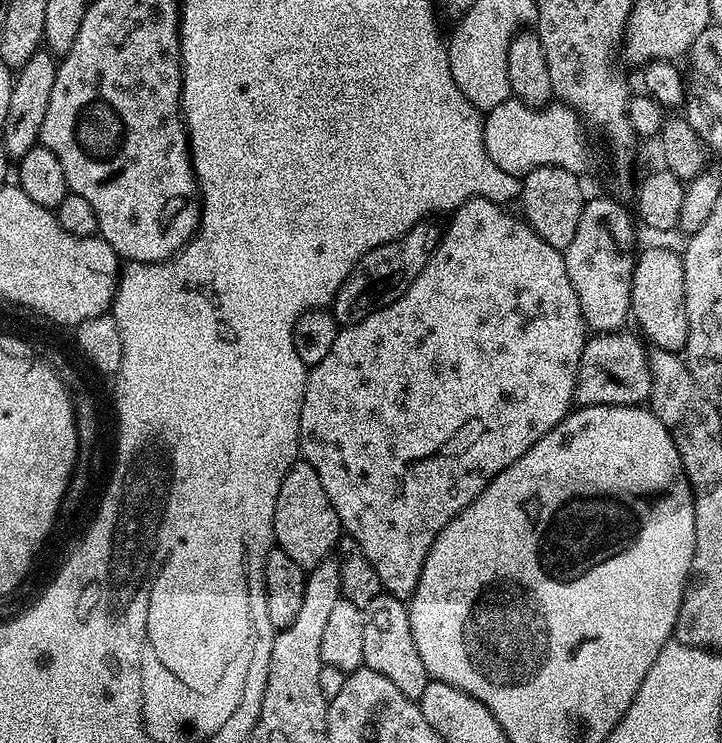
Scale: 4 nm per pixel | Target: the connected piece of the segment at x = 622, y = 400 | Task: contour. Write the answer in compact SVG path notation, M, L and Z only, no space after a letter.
M628 331L601 332L585 339L574 386L574 401L579 407L607 404L640 406L647 401L652 389L652 375L648 365L649 349L635 331Z

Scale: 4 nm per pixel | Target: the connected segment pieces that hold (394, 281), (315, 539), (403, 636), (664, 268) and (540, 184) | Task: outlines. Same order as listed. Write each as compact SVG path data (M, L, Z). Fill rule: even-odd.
M421 222L413 226L405 236L398 237L394 242L380 244L365 254L356 263L346 282L342 282L335 300L330 305L331 314L337 325L357 324L362 318L402 298L402 294L406 294L414 278L422 274L426 262L440 242L441 235L441 229L436 229L432 222Z
M302 458L282 478L282 490L278 490L278 502L274 506L272 535L275 543L306 570L329 559L342 535L340 519L334 506L330 506L330 498L326 498L326 490L322 490L322 481L314 474L314 466Z
M381 591L364 607L364 648L362 649L363 667L390 678L406 698L419 701L422 690L426 690L430 679L422 658L418 655L418 646L414 646L414 634L410 634L410 614L408 605L399 596L391 596Z
M648 248L636 256L636 266L632 269L632 311L630 313L633 321L640 323L639 331L642 333L643 339L647 341L652 348L661 348L667 352L679 353L683 349L684 344L688 341L688 319L686 318L686 290L684 289L684 257L679 251L671 252L668 248Z
M542 166L523 177L520 185L519 203L524 203L523 219L550 246L566 249L574 242L578 230L578 218L586 203L586 195L580 189L581 177L558 166Z

